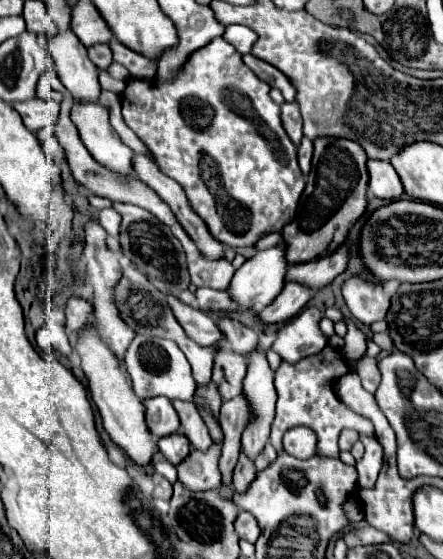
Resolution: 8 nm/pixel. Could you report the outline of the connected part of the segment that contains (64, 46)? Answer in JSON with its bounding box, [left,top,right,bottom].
[48,29,98,101]

